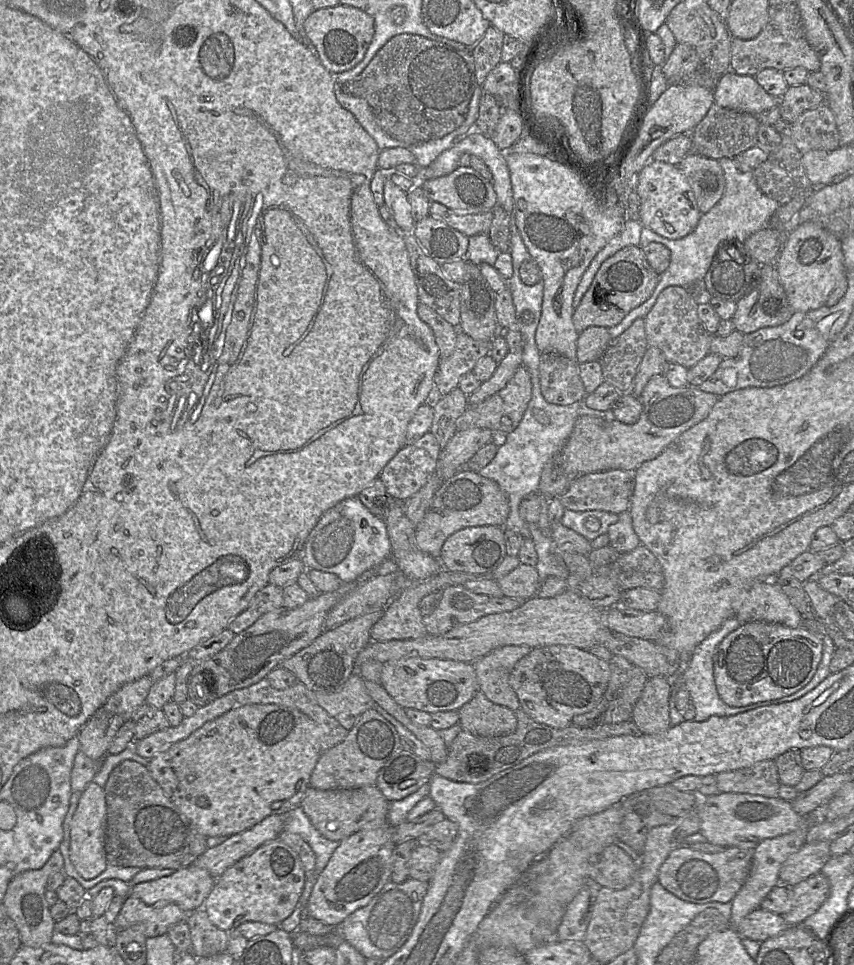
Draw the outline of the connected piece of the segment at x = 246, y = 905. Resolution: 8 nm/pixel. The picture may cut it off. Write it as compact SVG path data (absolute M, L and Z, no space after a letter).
M277 837L243 857L215 880L202 909L217 928L229 932L245 922L279 925L298 904L306 880L297 853Z

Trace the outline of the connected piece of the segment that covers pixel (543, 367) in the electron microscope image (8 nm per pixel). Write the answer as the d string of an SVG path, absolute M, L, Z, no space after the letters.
M541 353L539 379L541 393L548 403L566 406L575 402L582 402L587 395L579 375L579 363L565 356Z

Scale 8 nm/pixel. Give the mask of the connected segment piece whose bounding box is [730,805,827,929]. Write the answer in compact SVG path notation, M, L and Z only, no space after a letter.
M821 805L804 817L803 824L793 832L761 841L754 849L748 878L732 900L730 928L736 929L749 913L760 908L761 902L779 882L779 871L786 859L797 852L806 841L809 828L826 820L827 805Z

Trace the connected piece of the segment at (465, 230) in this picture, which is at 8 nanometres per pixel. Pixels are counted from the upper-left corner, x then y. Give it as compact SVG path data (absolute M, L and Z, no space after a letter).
M434 201L430 202L429 211L432 216L441 219L451 228L468 237L481 233L487 234L493 219L492 211L477 214L459 214Z

